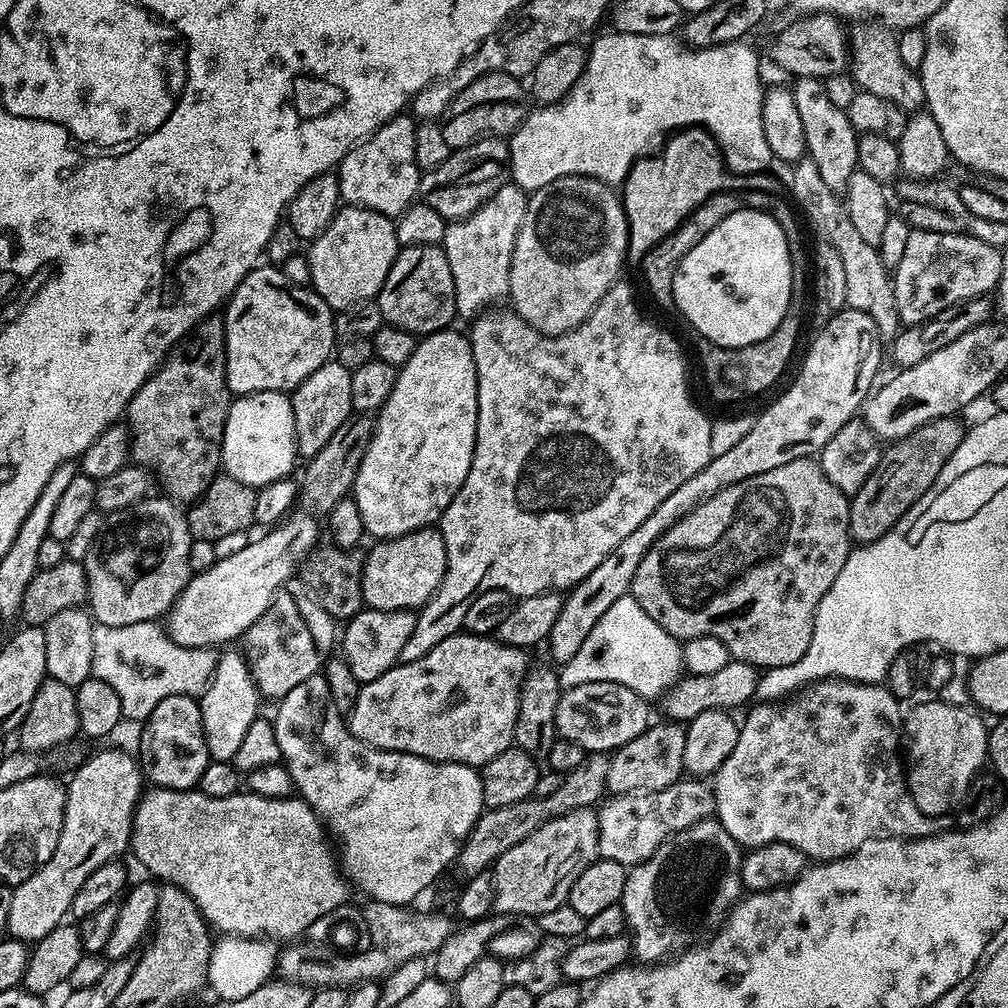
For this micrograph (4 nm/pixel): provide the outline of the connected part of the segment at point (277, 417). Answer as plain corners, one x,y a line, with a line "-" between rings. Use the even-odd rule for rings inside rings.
255,392
235,397
228,405
224,439
220,441
223,471
251,488
261,488
278,478
292,476
298,453
294,434
294,410
283,392

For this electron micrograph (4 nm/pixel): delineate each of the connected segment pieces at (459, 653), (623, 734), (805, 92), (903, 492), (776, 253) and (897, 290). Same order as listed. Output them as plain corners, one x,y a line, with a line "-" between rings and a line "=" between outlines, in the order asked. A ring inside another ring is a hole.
457,634
451,636
438,642
438,646
434,646
430,650
430,654
422,654
422,658
418,658
414,662
406,662
405,664
398,662
393,668
386,670
386,674
382,674
382,678
374,678
374,682
362,684
354,706
346,714
346,723
349,730
354,734
354,738
358,738
363,744
369,744
371,748
381,748
387,752
414,754
427,760
436,760
440,764
470,764
473,766
489,764
494,758
498,758
498,754
502,754
508,748
513,747
516,738
514,726
518,718
520,687
530,667
528,656
529,653
525,649
504,644
491,635
=
586,682
561,691
556,711
556,735
559,739
578,742
585,753
611,754
626,742
638,738
649,726
649,701
618,682
=
801,76
791,85
794,102
798,105
798,114
802,121
802,131
806,133
807,159
818,166
826,186
838,194
848,189
848,179
858,171
858,133
850,122
847,111
834,102
830,102
826,94
824,80
816,80
813,76
=
943,416
934,422
926,422
926,426
914,430
914,434
889,443
881,451
880,461
874,470
874,474
870,474
870,478
866,478
862,490
858,490
850,497
848,534
857,545
869,544
878,538
882,538
882,534
889,532
900,521
900,516
906,514
906,510
910,510
910,506
914,506
914,502
918,502
918,498
922,498
922,494
926,494
926,490
934,482
934,478
938,478
942,466
946,466
950,454
954,454
954,450
958,450
958,446
964,440
966,428
965,425
960,425
958,421
956,416
=
741,206
734,214
722,218
722,222
718,222
718,226
714,226
714,230
710,230
710,234
706,234
706,238
702,238
702,242
698,242
698,246
694,246
694,250
690,250
690,254
686,254
686,258
682,258
682,262
674,274
673,305
675,311
680,311
692,323
693,330
698,335
704,336
700,338
703,338
709,344
715,344
718,348
745,348
754,342
762,342
762,338
774,334
778,322
782,322
782,318
787,312
790,296
791,264
786,236
771,213
768,210
761,210
756,206
755,208
=
914,230
906,242
902,262
890,276
901,325
925,324
942,314
946,306
988,296
1000,283
1004,255
993,244
960,232
930,234
930,230

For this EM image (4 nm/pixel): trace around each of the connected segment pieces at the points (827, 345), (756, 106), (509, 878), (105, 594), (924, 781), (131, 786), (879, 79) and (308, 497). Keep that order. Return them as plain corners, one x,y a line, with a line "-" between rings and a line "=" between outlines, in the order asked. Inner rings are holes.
845,307
832,316
828,324
819,329
820,333
812,340
808,353
804,356
804,365
796,376
796,381
765,410
753,419
750,434
742,438
726,454
713,456
712,460
694,474
694,478
686,478
678,490
674,490
667,498
658,502
654,514
648,515
582,582
567,589
563,597
564,605
558,610
558,618
554,628
550,630
546,641
546,649
556,659
557,665
570,662
574,654
586,642
590,630
618,602
618,598
629,595
634,582
634,574
638,574
638,566
642,566
642,558
650,546
670,528
674,522
681,520
690,510
696,508
704,500
710,499
718,490
726,486
734,486
734,482
754,478
754,474
766,474
766,470
774,470
778,466
786,466
786,462
803,460
819,453
820,449
846,426
863,409
877,383
876,375
880,372
880,343
882,337
878,326
874,326
874,318
870,314
862,314
862,310
=
608,30
605,36
600,36
593,42
592,49
590,47
587,49
582,74
574,87
565,94
564,98
559,100
557,104
533,107
528,115
524,117
524,121
516,127
515,132
511,133
508,140
508,167
510,169
511,183
517,184
525,194
536,192
542,186
567,176
589,176
590,179
601,180
601,182
609,186
620,186
623,185
633,164
641,156
645,155
647,148
644,147
655,136
661,135
660,137
663,137
673,130
689,126
706,128
710,135
715,136
717,141
729,153
731,153
730,151
737,152
738,155
745,156
748,160
753,160
756,163
753,165
768,166
764,164
773,163
774,157
770,146
766,146
766,134
762,134
762,98
766,88
765,85
760,85
760,60
756,56
740,56
740,47
739,43
734,43
714,46
713,48
689,48
681,43
675,35
663,36
662,34
654,34
653,36
647,36
646,34
622,34
615,30
=
595,807
582,810
570,810
570,814
555,816
550,822
538,826
534,834
522,838
518,846
510,846
506,854
496,860
490,875
494,882
493,909
502,916
530,916
537,918
547,911
556,910
567,905
570,886
574,886
574,878
586,870
586,866
593,864
598,859
598,820
=
149,495
148,499
140,500
126,510
111,513
106,531
82,562
88,575
86,604
96,624
134,626
147,620
159,621
172,609
172,603
180,597
180,591
194,575
190,566
190,546
193,539
188,529
185,509
171,498
156,495
=
928,698
912,713
902,720
902,752
906,757
906,775
908,789
914,798
914,806
922,810
922,814
931,816
947,816
955,813
964,801
966,790
974,777
981,775
983,766
988,760
989,725
984,725
985,717
975,707
963,708
960,704
947,704
944,698
=
104,748
93,756
91,753
71,776
72,781
66,784
62,834
54,854
50,854
50,862
11,889
7,935
13,940
35,942
46,938
50,930
65,923
82,882
98,866
106,866
106,862
129,851
136,804
146,784
139,759
120,748
=
856,22
850,28
850,75
861,92
878,94
886,102
894,102
905,112
919,112
925,107
924,91
919,75
908,69
898,54
897,33
879,22
=
353,414
334,430
334,435
330,437
330,442
318,450
307,461
304,468
304,477
299,477
300,494
298,504
301,509
312,514
327,514
338,502
342,502
351,493
358,466
362,466
362,458
366,454
366,446
370,446
374,420
368,414

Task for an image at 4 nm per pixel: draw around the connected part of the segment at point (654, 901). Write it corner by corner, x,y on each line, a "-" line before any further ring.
709,818
671,836
665,844
658,846
658,850
654,850
650,858
635,865
626,878
622,901
628,919
626,928
632,941
632,956
640,959
637,961
644,966
659,964
675,957
681,950
693,947
705,934
719,928
742,896
741,859
741,845
726,834
719,820

